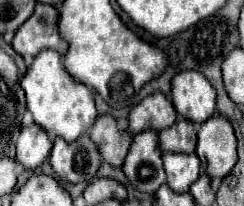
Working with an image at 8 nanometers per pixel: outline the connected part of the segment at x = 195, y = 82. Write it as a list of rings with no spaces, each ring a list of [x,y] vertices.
[[[182,71],[172,79],[170,101],[176,113],[194,125],[208,121],[216,113],[216,91],[196,71]]]

